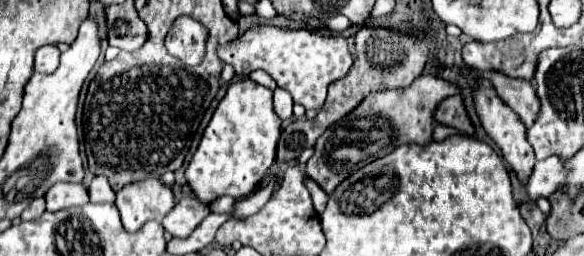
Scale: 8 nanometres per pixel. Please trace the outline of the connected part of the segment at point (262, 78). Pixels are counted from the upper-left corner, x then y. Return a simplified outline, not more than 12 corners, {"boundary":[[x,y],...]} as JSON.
{"boundary":[[256,70],[250,78],[268,90],[276,90],[276,82],[264,70]]}

